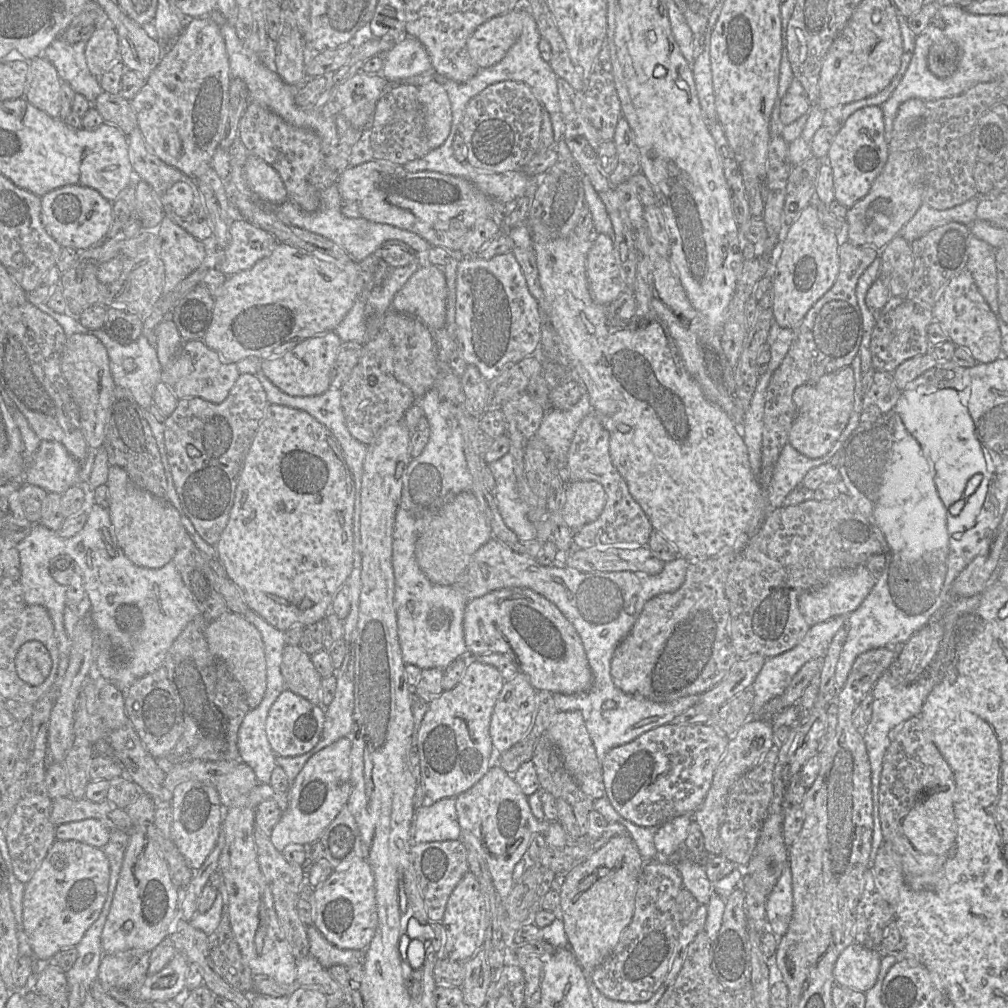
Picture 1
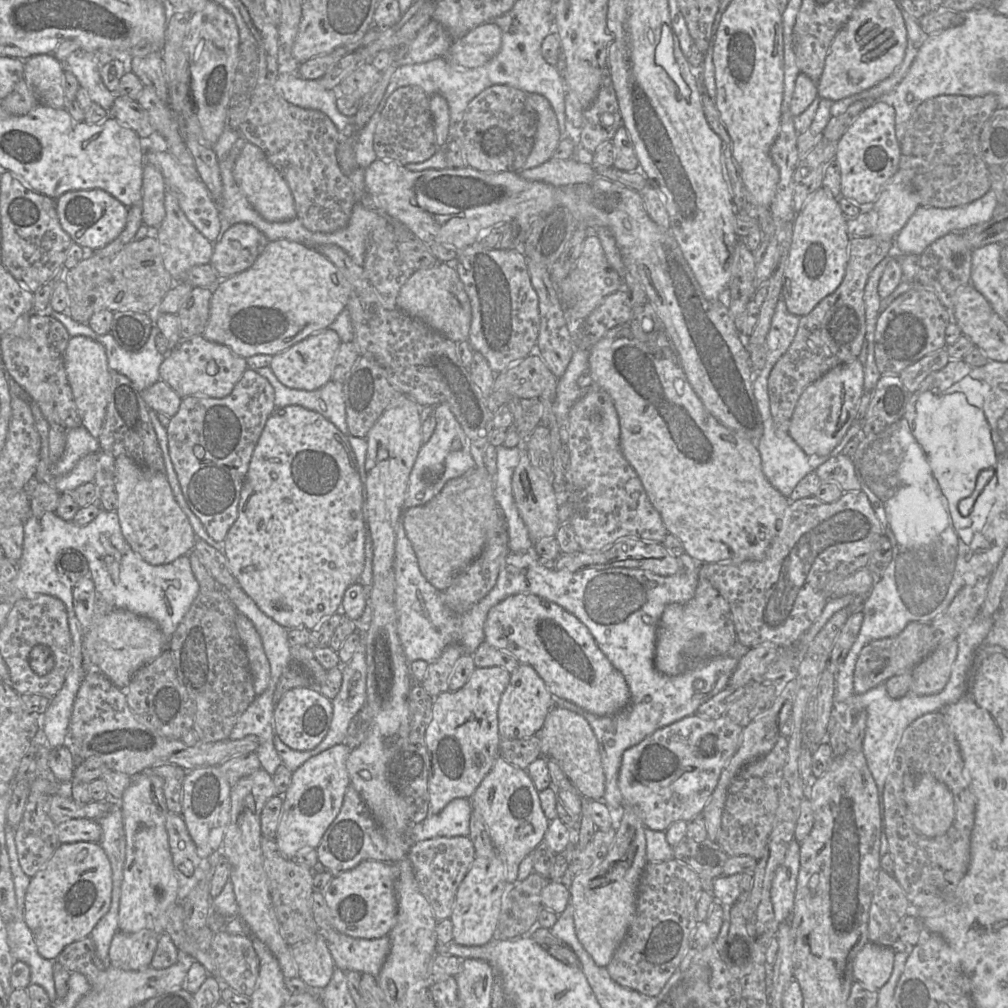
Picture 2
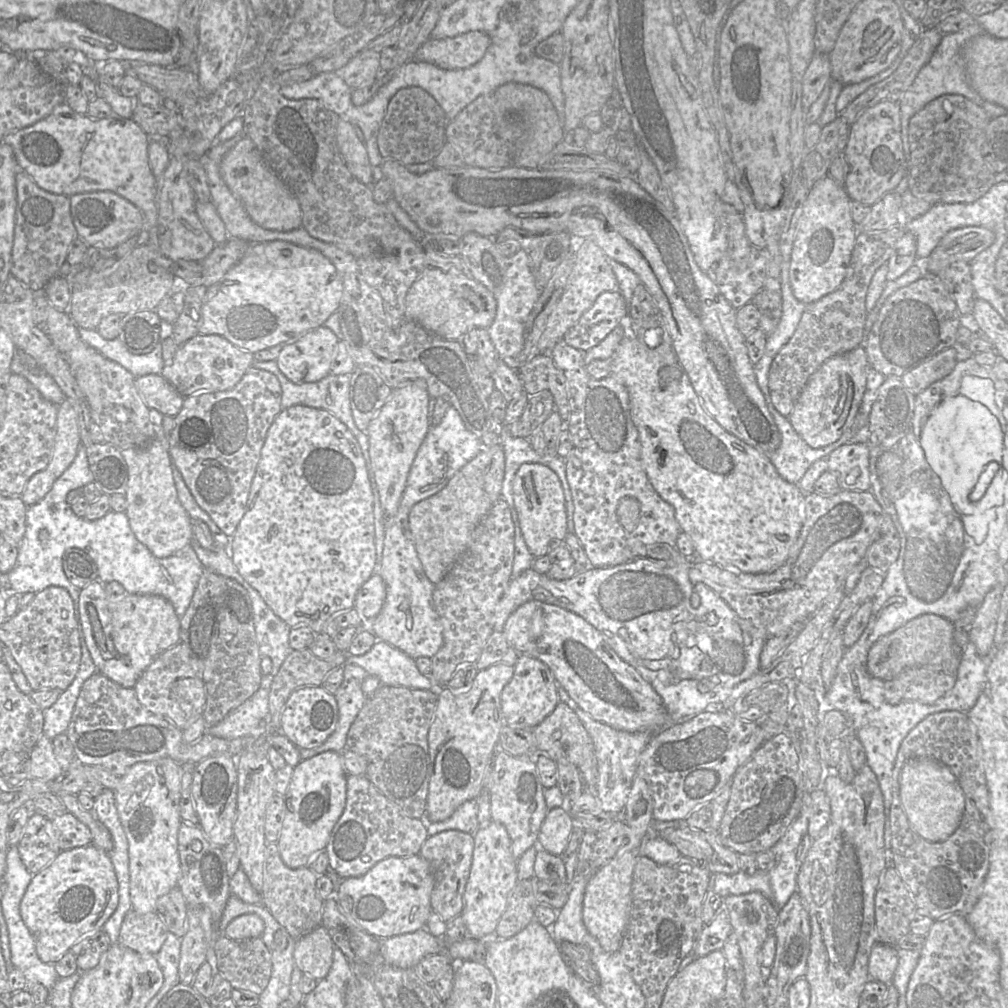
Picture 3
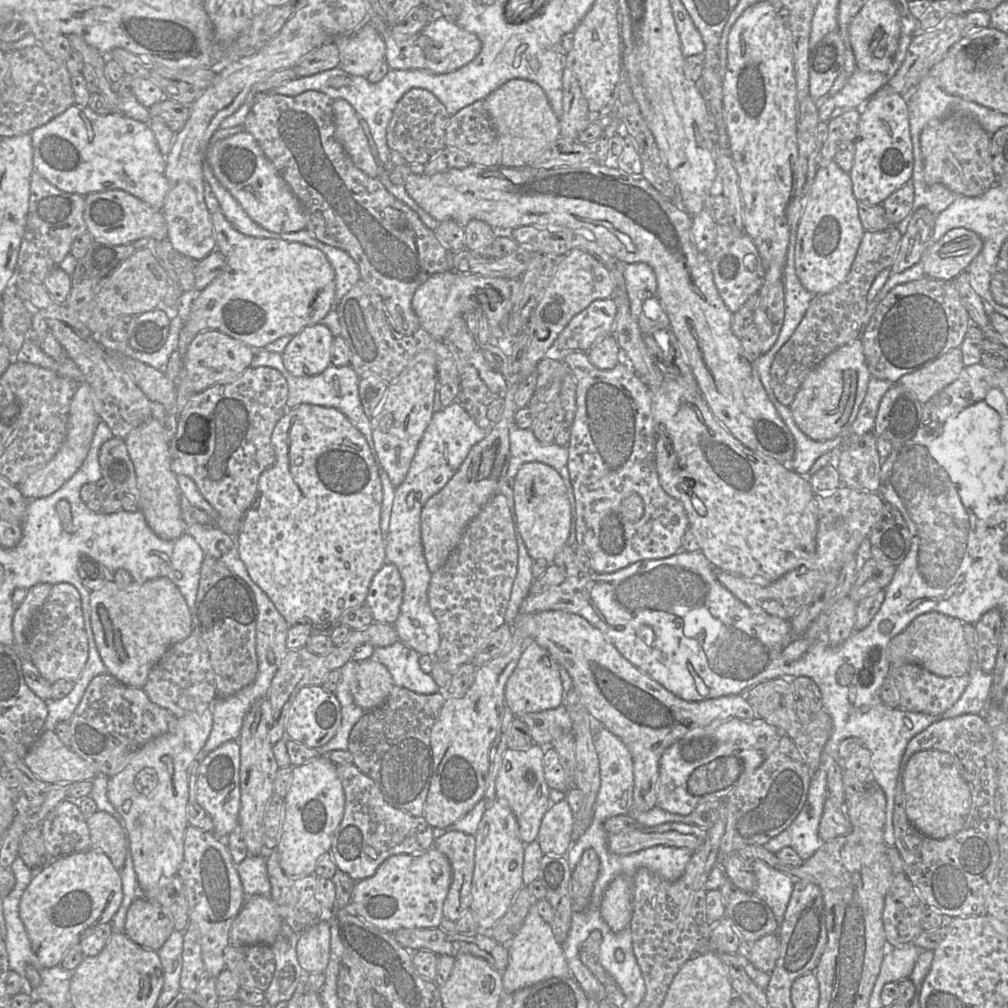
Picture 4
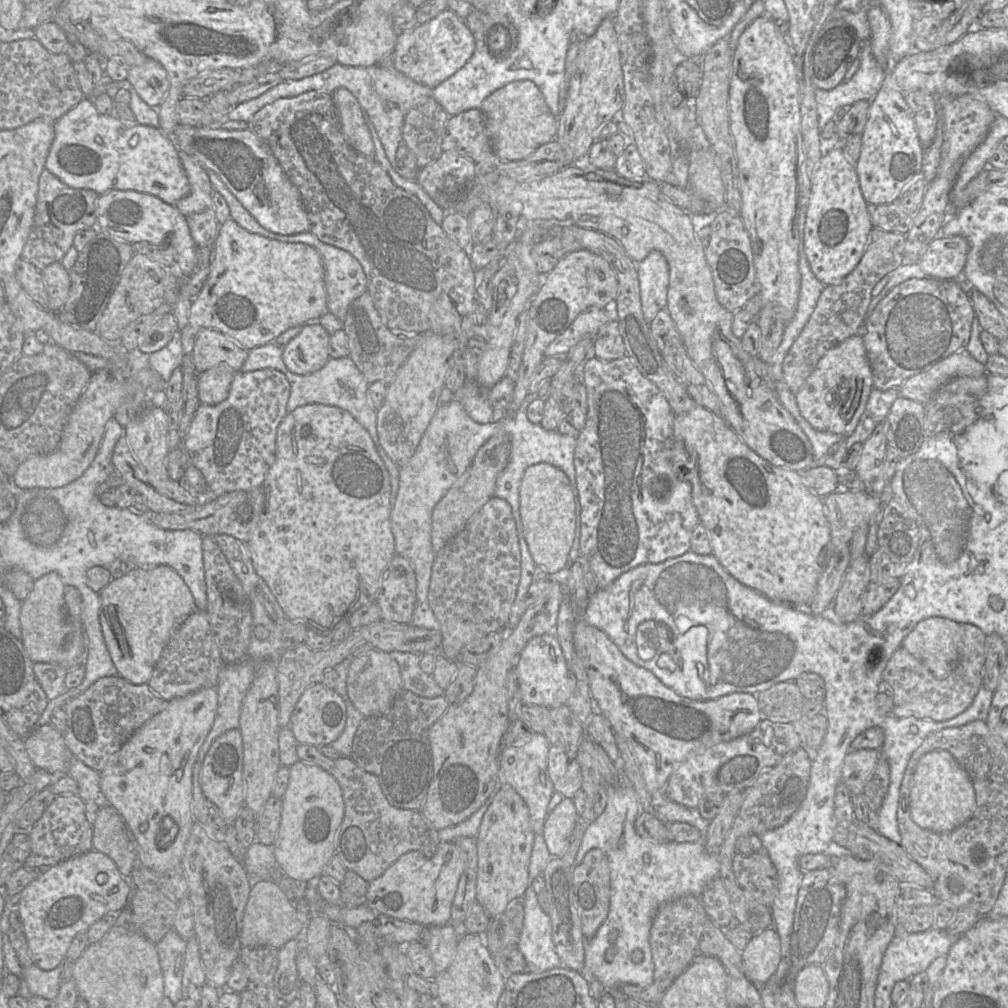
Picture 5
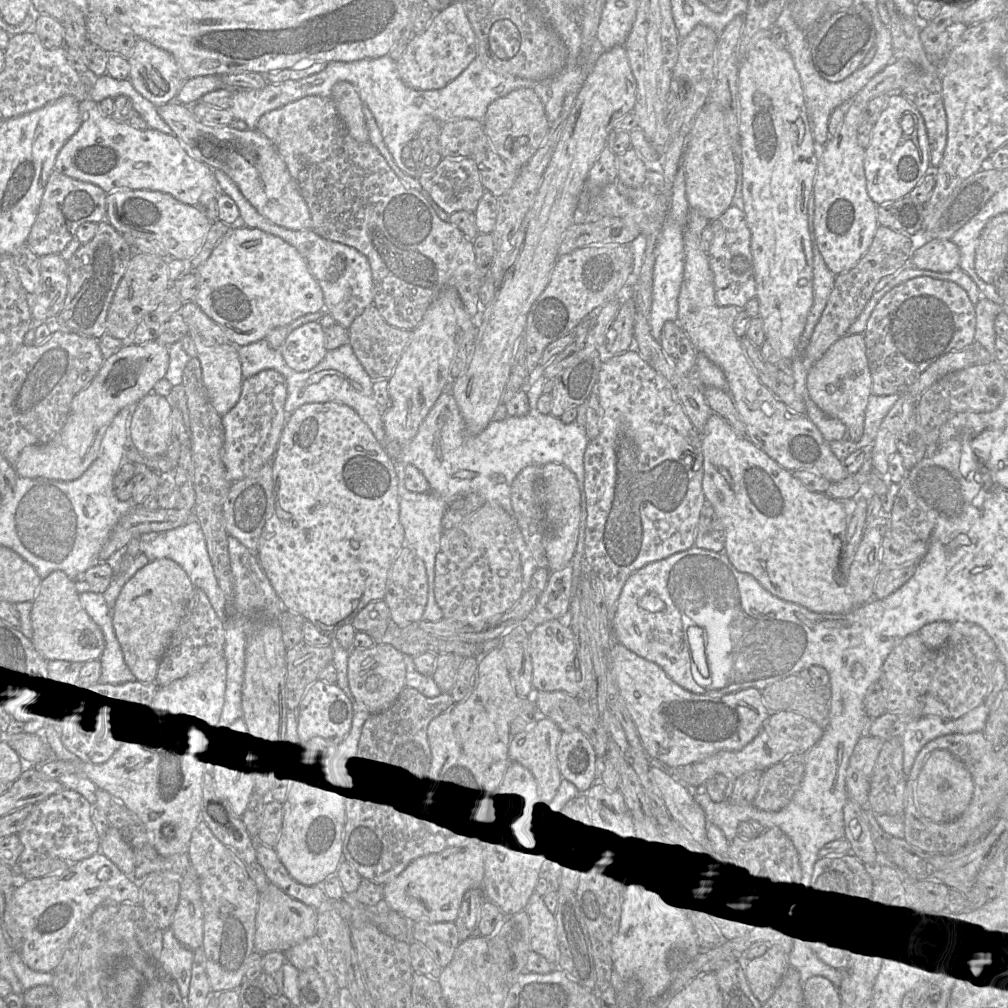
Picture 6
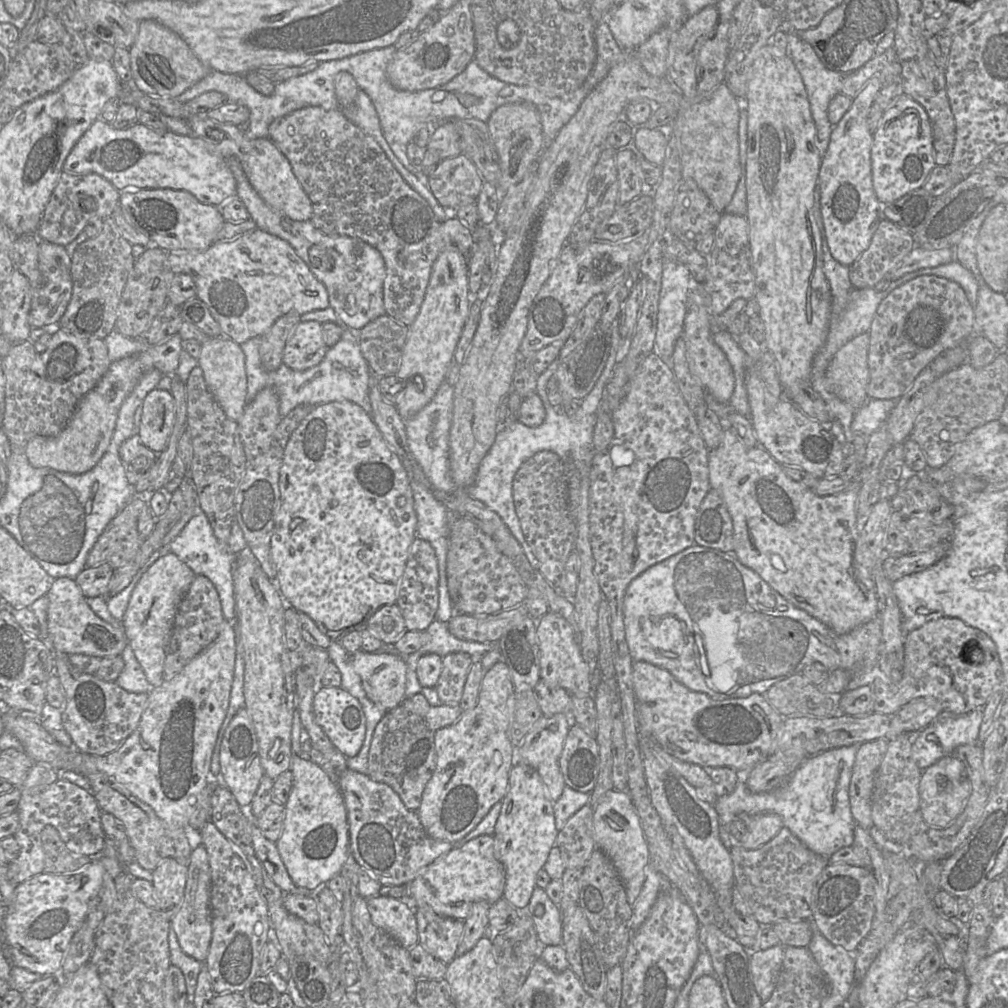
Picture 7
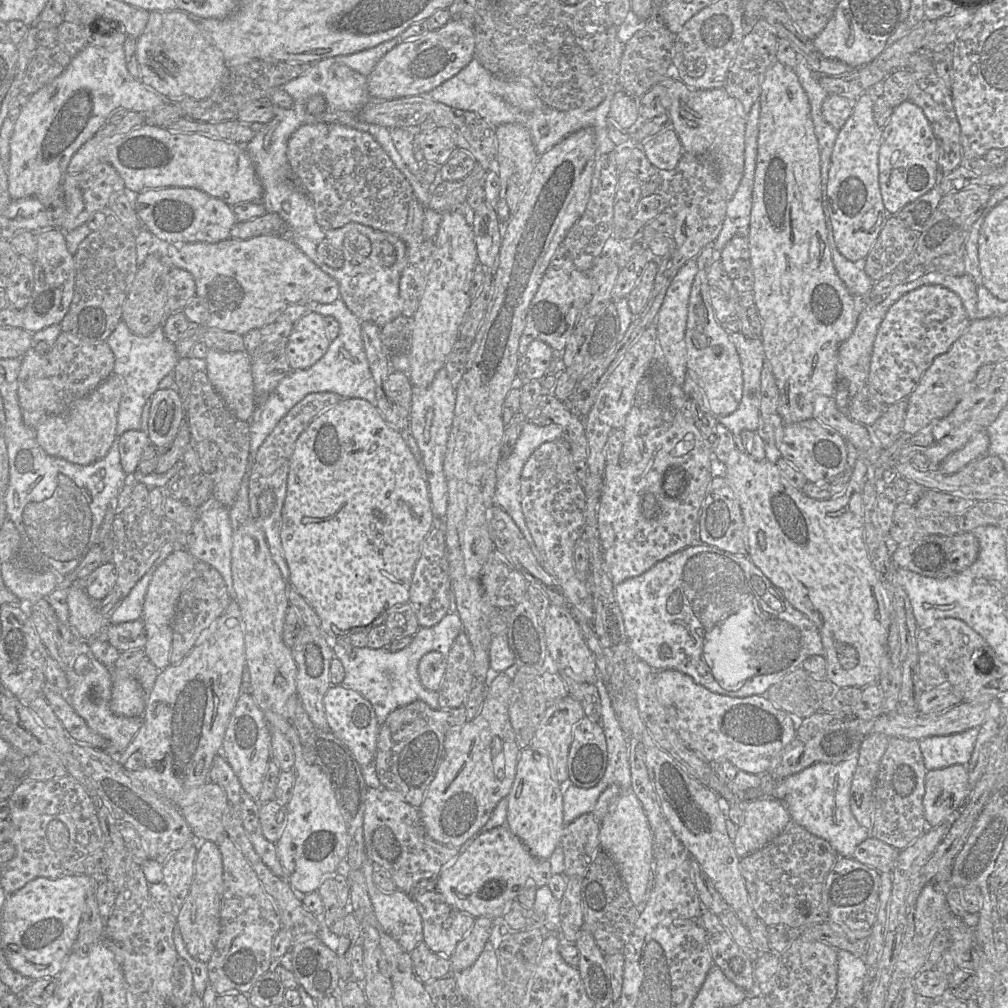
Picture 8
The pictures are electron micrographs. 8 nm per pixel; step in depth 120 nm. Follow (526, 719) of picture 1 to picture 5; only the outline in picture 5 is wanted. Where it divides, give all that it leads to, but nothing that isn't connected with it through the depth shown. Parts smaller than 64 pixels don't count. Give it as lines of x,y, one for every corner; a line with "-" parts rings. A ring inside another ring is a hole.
552,633
528,641
515,666
523,705
555,708
565,705
571,693
570,670
557,637

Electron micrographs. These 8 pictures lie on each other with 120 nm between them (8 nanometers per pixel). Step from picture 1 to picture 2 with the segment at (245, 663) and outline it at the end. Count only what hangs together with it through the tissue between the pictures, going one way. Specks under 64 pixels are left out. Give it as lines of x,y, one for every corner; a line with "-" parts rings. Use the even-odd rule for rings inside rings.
241,613
237,614
235,625
249,660
255,694
260,695
265,691
270,681
270,664
260,635
253,623

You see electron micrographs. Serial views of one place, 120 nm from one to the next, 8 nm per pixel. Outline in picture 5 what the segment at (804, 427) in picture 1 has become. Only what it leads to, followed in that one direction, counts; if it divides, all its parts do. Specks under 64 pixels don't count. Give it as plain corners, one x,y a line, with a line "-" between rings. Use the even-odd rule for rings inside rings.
852,335
829,349
796,394
800,414
816,430
850,436
856,429
873,388
872,370
863,337

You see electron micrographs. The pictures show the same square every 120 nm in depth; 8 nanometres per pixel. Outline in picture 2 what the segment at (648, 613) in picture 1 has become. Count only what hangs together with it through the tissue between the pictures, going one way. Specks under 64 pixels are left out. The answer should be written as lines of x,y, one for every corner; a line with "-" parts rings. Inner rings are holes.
699,577
692,599
665,607
657,627
654,666
664,675
681,675
727,654
736,642
729,604
707,579

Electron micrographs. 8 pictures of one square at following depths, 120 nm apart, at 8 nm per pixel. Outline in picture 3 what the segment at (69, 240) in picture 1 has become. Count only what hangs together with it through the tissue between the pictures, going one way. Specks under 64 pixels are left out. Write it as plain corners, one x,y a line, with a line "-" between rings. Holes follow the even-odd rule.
96,191
70,196
70,209
73,224
87,245
112,249
143,230
142,212
128,200
110,191

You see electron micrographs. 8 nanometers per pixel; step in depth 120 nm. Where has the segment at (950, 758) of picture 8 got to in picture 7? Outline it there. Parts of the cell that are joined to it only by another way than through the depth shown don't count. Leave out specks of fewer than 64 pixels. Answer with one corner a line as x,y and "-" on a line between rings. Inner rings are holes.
983,709
955,715
941,712
936,719
912,736
912,756
923,771
941,758
951,756
961,745
978,742

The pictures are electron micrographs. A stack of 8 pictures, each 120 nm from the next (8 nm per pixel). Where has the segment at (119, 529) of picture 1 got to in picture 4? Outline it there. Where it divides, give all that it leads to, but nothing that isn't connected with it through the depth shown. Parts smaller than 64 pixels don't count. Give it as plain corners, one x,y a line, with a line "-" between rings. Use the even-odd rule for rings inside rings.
151,417
131,430
124,440
141,494
139,511
157,536
168,541
178,539
186,533
186,523
180,505
179,484
170,466
169,442
166,440
163,424

